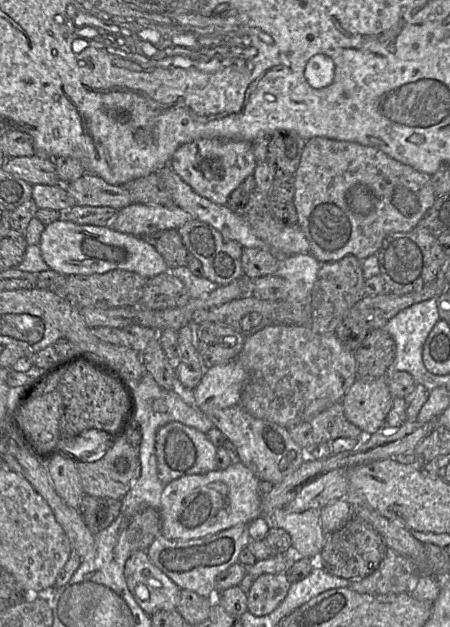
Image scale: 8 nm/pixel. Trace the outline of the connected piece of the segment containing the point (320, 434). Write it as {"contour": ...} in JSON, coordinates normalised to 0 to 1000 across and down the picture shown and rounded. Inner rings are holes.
{"contour":[[[758,640],[738,644],[684,671],[638,683],[651,703],[676,719],[749,699],[807,700],[807,689],[771,670]]]}

